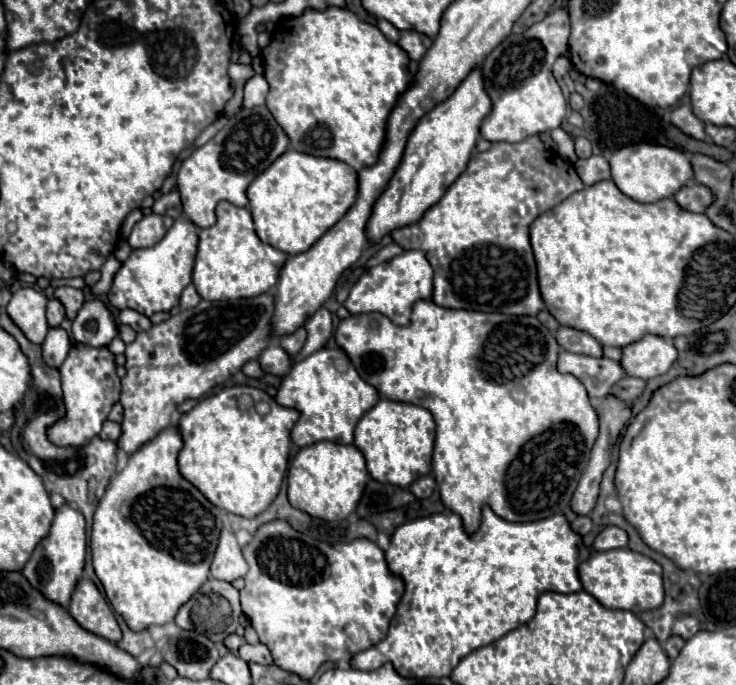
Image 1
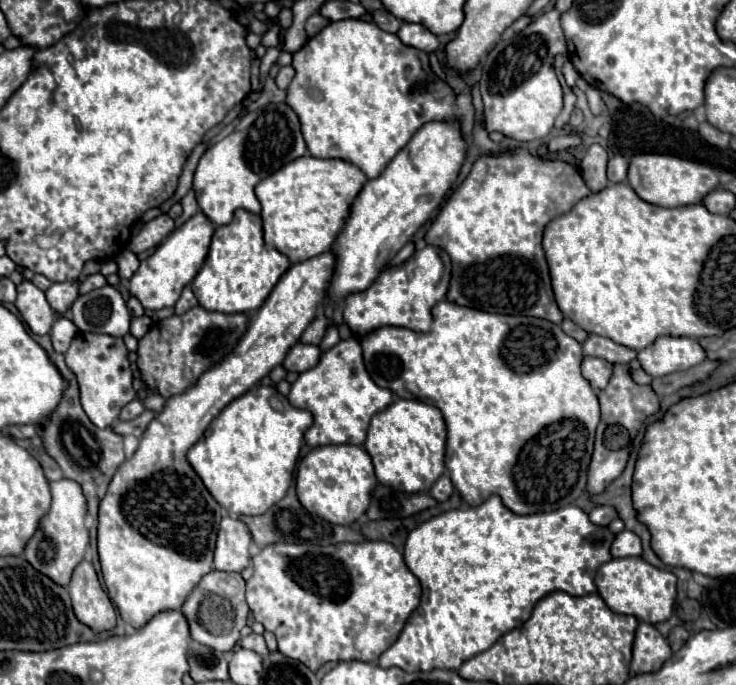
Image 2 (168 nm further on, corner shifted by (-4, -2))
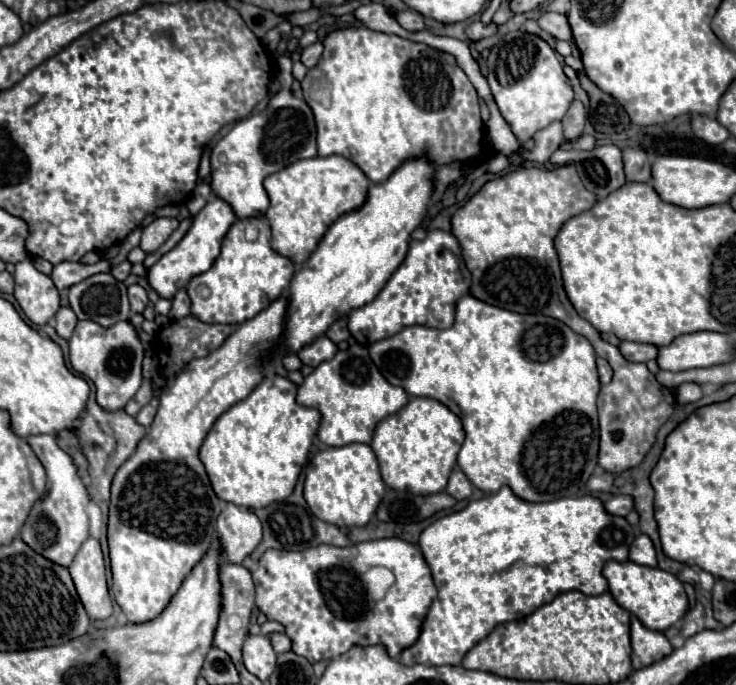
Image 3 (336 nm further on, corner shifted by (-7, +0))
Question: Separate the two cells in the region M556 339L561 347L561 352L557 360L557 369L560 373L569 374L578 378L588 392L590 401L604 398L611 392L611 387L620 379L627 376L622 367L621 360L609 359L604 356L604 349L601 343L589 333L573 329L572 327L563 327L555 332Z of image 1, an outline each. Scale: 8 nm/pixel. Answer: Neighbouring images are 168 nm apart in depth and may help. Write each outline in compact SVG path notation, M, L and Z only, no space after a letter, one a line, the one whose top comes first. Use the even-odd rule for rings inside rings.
M560 326L555 332L555 336L561 350L596 358L604 356L603 346L589 333L573 329L572 327Z
M561 350L558 356L557 369L560 373L578 378L592 402L609 395L611 387L627 376L621 360L609 359L605 356L590 357L566 350Z

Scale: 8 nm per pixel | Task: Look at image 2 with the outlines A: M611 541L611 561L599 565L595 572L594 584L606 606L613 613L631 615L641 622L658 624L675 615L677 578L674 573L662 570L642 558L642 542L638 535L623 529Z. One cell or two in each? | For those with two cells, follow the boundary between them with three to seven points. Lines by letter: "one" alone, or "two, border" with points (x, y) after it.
A: two, border (640, 556), (628, 555), (613, 558)

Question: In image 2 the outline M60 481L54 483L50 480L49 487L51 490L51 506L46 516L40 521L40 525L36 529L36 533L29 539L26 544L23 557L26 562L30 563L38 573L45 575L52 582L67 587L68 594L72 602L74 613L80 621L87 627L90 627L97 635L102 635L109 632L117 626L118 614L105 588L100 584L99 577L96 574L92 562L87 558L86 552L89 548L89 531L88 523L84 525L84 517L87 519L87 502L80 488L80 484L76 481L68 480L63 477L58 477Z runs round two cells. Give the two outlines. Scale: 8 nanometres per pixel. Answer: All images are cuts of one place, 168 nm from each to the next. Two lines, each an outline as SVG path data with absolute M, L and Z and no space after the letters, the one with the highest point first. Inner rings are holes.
M58 477L60 481L54 483L50 480L51 506L46 516L40 521L36 533L26 544L23 557L38 573L45 575L52 582L67 587L70 578L83 560L87 558L89 548L88 523L84 525L84 517L87 519L87 502L76 481Z
M86 558L76 566L67 585L78 621L99 636L114 629L118 620L117 610L100 583L92 562Z

